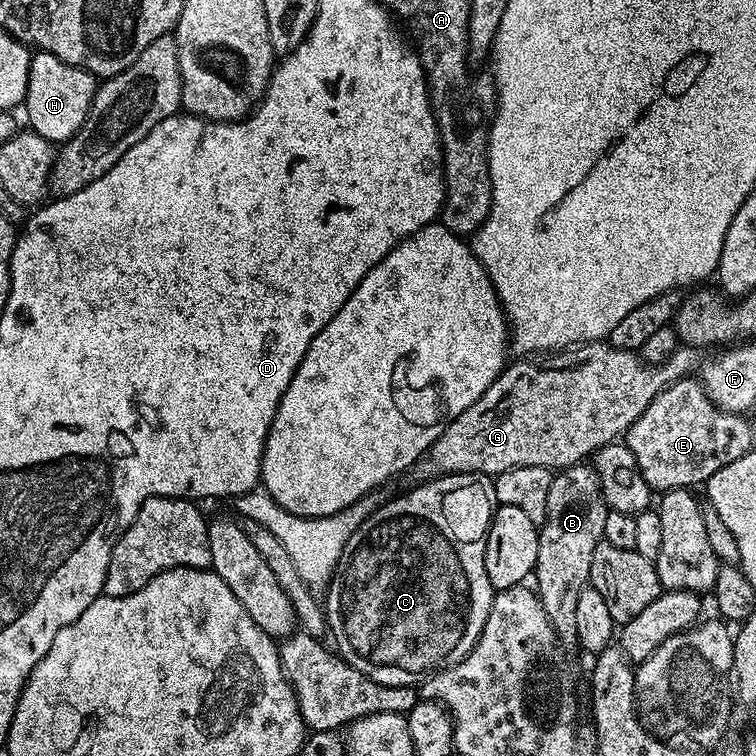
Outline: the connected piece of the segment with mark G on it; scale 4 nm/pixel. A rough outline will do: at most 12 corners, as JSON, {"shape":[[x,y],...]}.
{"shape":[[705,353],[517,359],[416,461],[423,482],[559,470],[619,441]]}

